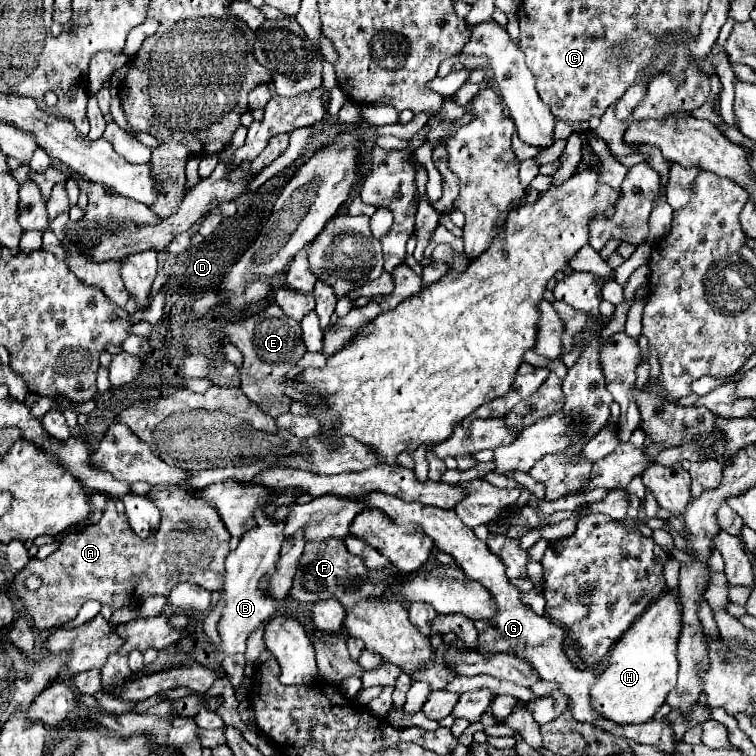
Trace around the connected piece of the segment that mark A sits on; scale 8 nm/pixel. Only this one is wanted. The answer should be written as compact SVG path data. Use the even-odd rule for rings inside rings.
M187 483L153 485L147 497L161 511L161 525L153 537L135 537L135 533L127 529L127 515L119 513L115 499L109 497L99 523L89 525L81 533L67 533L61 537L61 545L53 555L47 559L31 559L13 577L15 593L37 629L53 629L73 621L81 605L91 599L111 609L137 609L137 601L143 603L153 595L169 597L171 589L179 583L195 583L207 591L223 585L231 535L223 527L217 509L209 501L193 495ZM29 573L43 581L37 591L25 589L23 581Z

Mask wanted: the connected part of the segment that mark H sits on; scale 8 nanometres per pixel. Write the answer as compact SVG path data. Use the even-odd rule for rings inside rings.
M667 591L653 601L641 617L621 635L609 653L607 667L591 687L591 707L605 719L619 725L647 723L665 703L667 693L677 683L677 653L675 645L681 633L681 607L677 595Z

